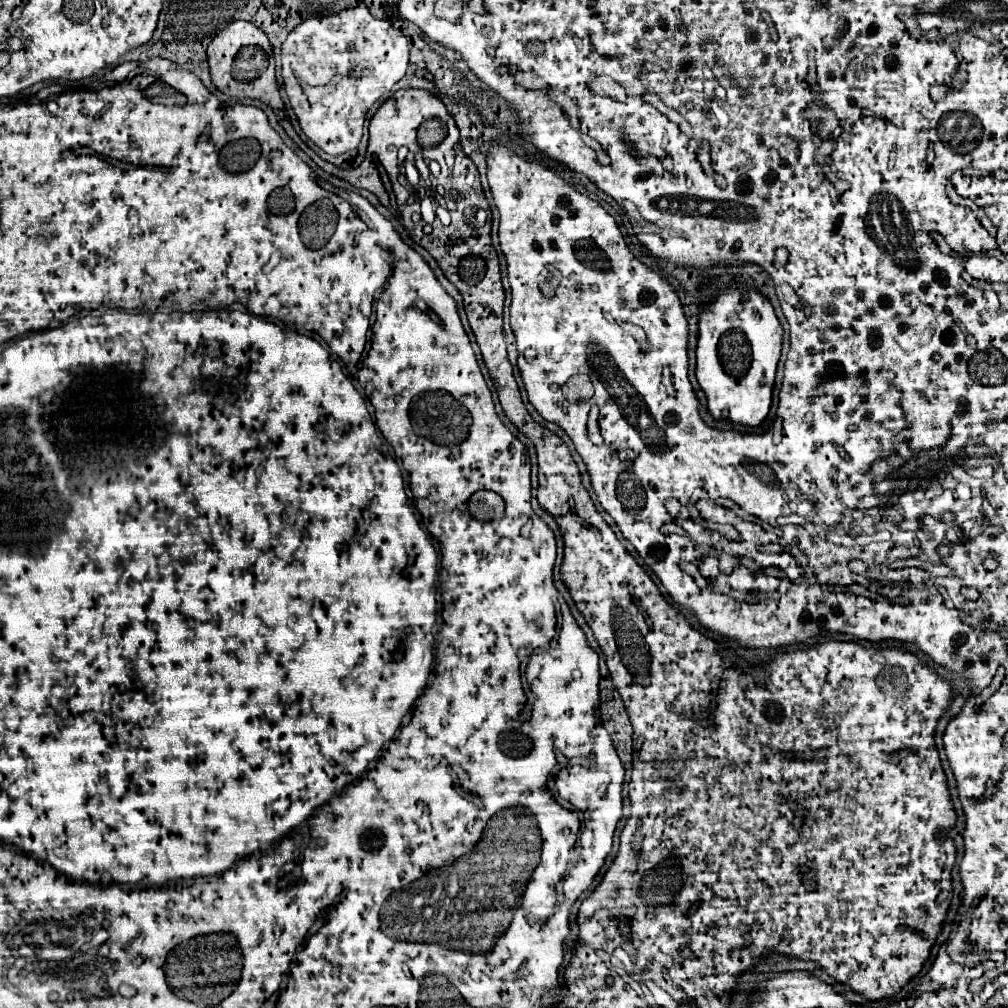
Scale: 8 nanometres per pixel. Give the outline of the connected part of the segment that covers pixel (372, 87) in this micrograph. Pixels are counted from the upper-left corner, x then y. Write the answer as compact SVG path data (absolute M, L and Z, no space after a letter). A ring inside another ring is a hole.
M366 4L342 10L330 18L308 18L300 26L296 26L282 44L282 78L286 94L292 100L292 108L300 122L300 128L318 148L334 156L354 150L360 144L366 112L376 100L380 100L392 90L392 86L406 74L406 70L408 70L408 40L402 34L398 34L390 26L390 22L376 20L366 8ZM304 86L310 88L326 86L328 92L324 98L312 104L304 94Z

